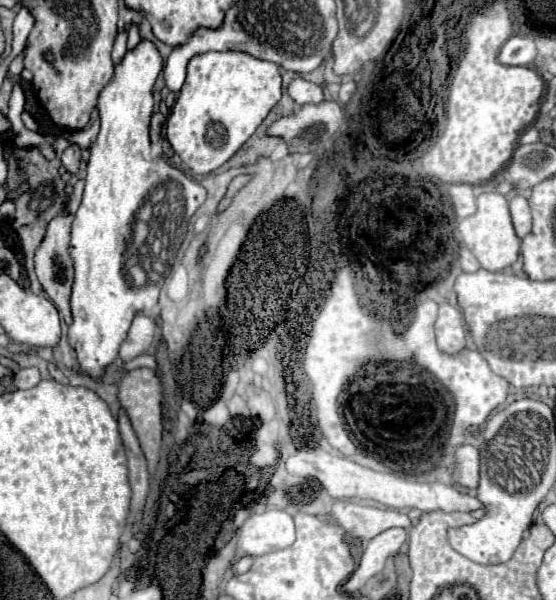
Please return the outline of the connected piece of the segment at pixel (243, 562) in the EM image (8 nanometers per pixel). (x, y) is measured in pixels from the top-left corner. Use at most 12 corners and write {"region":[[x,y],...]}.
{"region":[[251,555],[239,557],[231,565],[233,575],[243,575],[253,565]]}

